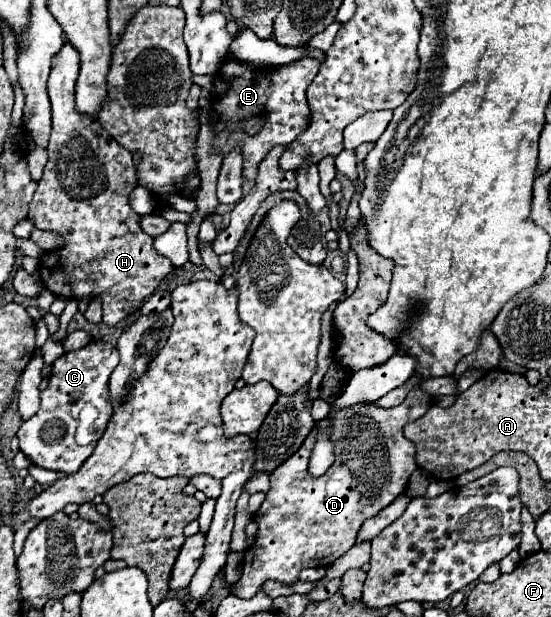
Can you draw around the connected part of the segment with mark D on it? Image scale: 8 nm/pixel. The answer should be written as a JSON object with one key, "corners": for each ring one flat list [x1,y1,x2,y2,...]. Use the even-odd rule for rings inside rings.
{"corners":[[418,387,418,389,412,389,406,395,406,399,396,407,386,409,386,407,378,407,376,403,366,403,366,405,352,405,344,411,334,411,332,443,334,443,336,461,320,479,308,475,308,459,316,443,316,427,314,427,312,435,308,435,308,439,302,443,296,455,292,455,292,459,288,459,286,463,276,467,276,471,270,473,270,491,260,511,256,511,254,515,254,521,258,525,256,539,254,539,254,545,248,547,244,553,242,577,234,585,234,595,242,599,250,599,258,593,260,585,266,579,274,579,284,585,294,585,298,581,298,573,304,567,328,567,340,555,344,555,356,543,356,535,362,523,378,515,406,489,408,479,418,465,414,461,414,453,416,453,414,443,410,443,402,435,402,427,410,421,420,419,428,411,430,403,432,403,430,395]]}

